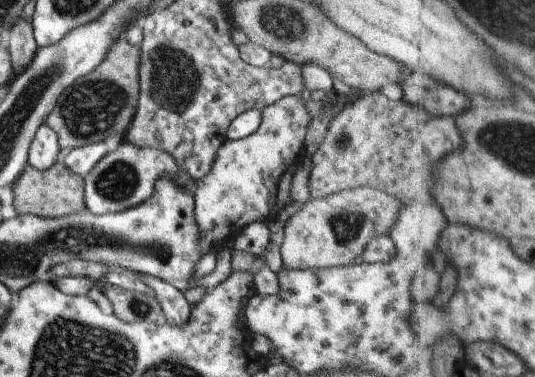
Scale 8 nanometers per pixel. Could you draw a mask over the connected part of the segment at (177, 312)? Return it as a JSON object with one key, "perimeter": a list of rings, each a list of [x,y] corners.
{"perimeter":[[[145,274],[137,275],[147,286],[151,286],[161,310],[167,318],[167,324],[176,327],[185,326],[189,322],[190,305],[186,301],[179,285]]]}

